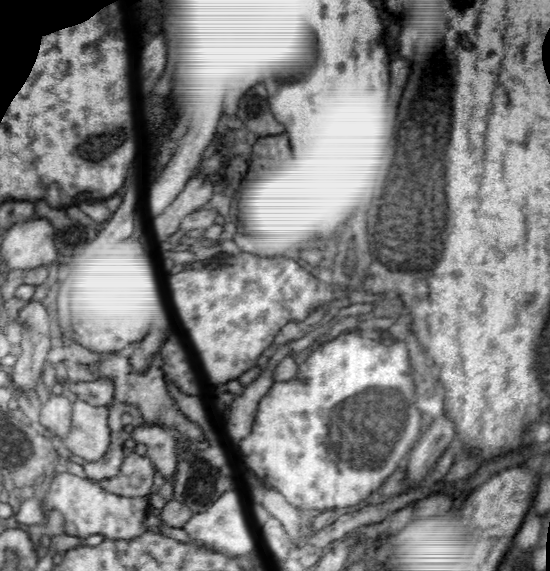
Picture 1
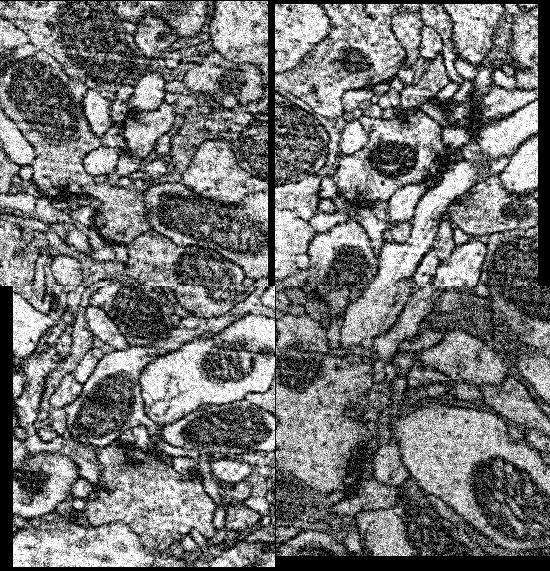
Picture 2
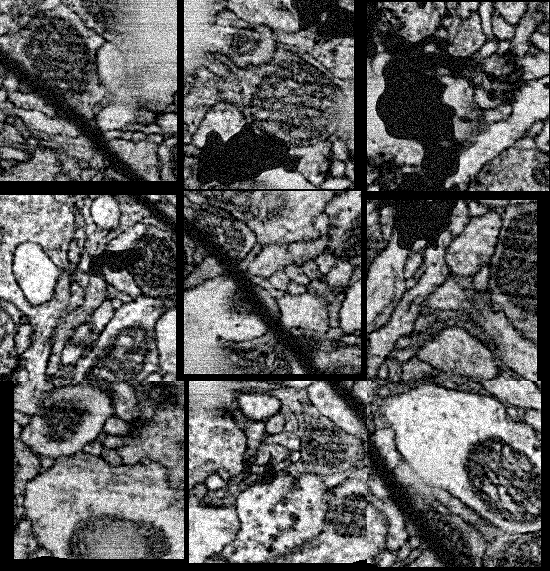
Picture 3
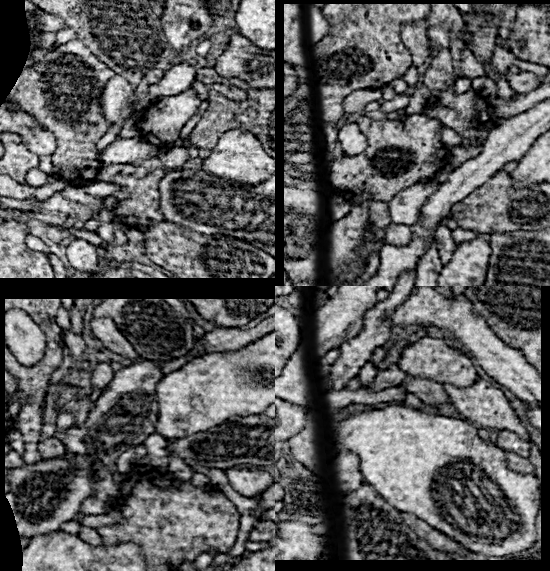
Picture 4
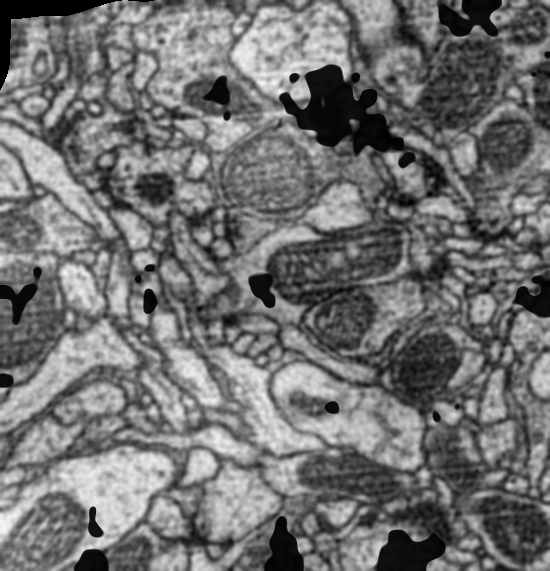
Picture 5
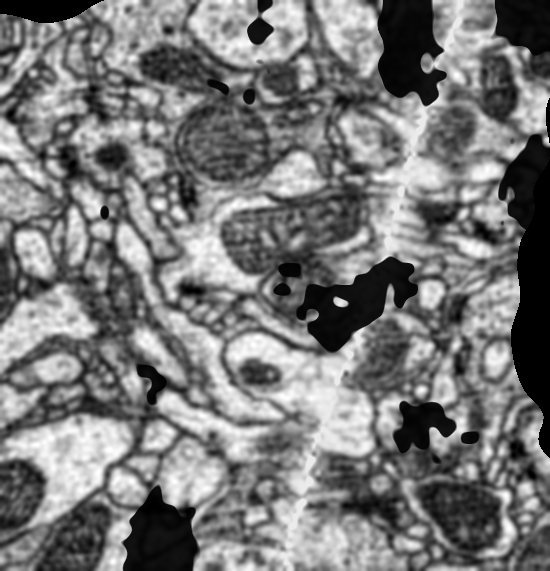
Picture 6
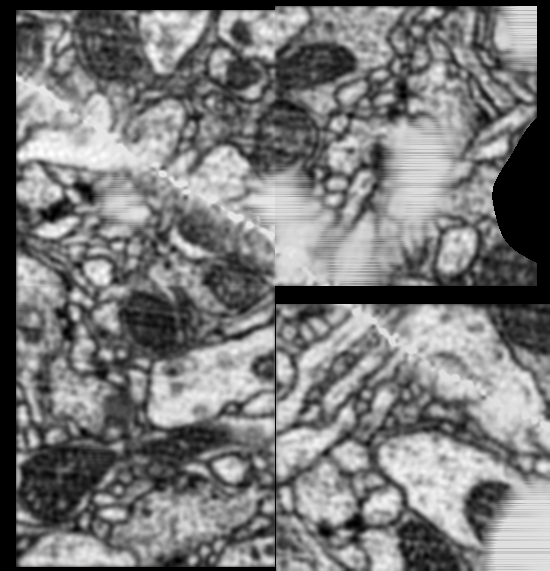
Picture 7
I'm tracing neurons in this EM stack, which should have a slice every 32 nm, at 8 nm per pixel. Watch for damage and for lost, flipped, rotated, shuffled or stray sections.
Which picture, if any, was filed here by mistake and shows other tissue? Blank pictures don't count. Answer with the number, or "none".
1

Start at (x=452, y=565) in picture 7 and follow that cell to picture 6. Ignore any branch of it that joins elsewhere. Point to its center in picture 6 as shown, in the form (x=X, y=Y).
(x=94, y=553)

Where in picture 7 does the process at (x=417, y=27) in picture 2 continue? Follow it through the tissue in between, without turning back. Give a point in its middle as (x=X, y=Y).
(x=399, y=41)

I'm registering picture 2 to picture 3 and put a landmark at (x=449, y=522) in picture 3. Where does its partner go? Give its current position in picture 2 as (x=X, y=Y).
(x=455, y=537)

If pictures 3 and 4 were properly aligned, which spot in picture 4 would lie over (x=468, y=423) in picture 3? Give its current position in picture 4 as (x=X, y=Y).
(x=439, y=446)

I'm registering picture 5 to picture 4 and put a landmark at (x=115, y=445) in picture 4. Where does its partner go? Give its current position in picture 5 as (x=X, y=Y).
(x=456, y=481)

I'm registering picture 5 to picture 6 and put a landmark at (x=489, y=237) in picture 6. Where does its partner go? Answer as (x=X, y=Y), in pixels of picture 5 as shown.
(x=539, y=250)

